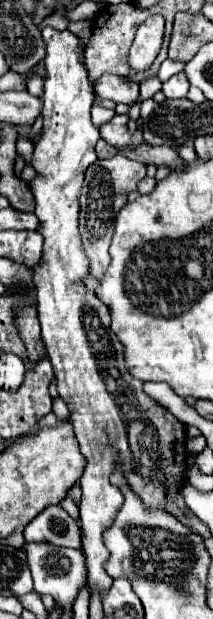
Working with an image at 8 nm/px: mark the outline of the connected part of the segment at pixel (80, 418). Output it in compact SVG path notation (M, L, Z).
M52 27L42 29L42 37L46 41L46 71L48 77L44 79L44 129L34 145L32 161L30 165L36 171L36 177L30 181L30 189L36 197L36 211L38 217L38 233L44 237L44 249L42 249L42 261L32 269L34 271L34 291L36 291L36 307L38 317L42 325L42 339L48 347L48 359L54 367L54 379L60 397L70 409L72 425L76 439L80 443L80 453L86 459L84 475L80 477L82 485L82 503L80 503L80 519L84 525L84 553L86 553L86 565L88 565L88 585L90 591L98 589L100 593L106 593L106 589L112 583L112 577L104 571L104 561L108 559L108 551L104 547L102 535L106 527L114 521L114 515L124 503L122 493L118 487L110 483L110 475L114 471L114 463L122 461L128 485L142 497L142 501L148 507L162 507L162 491L166 489L166 483L170 483L170 491L174 491L174 501L184 507L184 499L180 495L180 487L184 483L184 471L186 471L186 427L160 403L150 399L142 391L142 381L134 379L126 371L124 361L124 347L118 341L118 337L110 331L110 313L108 307L102 305L102 301L96 299L94 293L90 293L80 281L84 275L88 275L88 259L82 249L82 243L78 239L78 197L82 189L84 171L88 165L96 161L96 141L100 139L98 129L92 125L90 109L96 99L92 91L92 83L88 79L86 67L80 63L80 39L72 35L70 31L56 31Z

